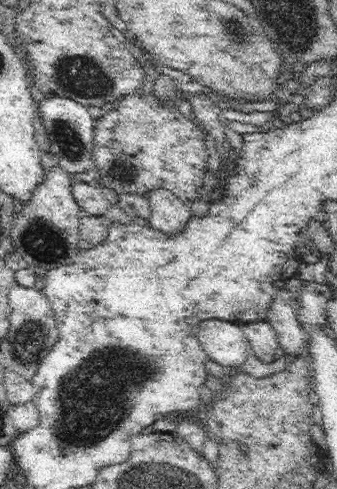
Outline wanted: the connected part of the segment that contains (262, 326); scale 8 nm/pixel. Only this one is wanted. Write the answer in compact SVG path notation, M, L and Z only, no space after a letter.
M267 322L240 324L245 338L249 341L251 354L258 358L262 365L272 365L279 347L277 335Z

